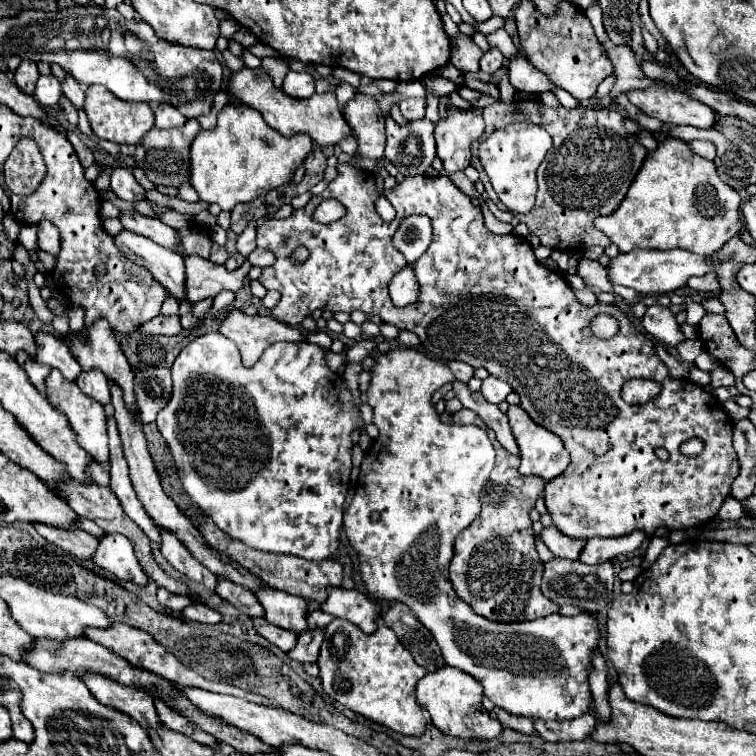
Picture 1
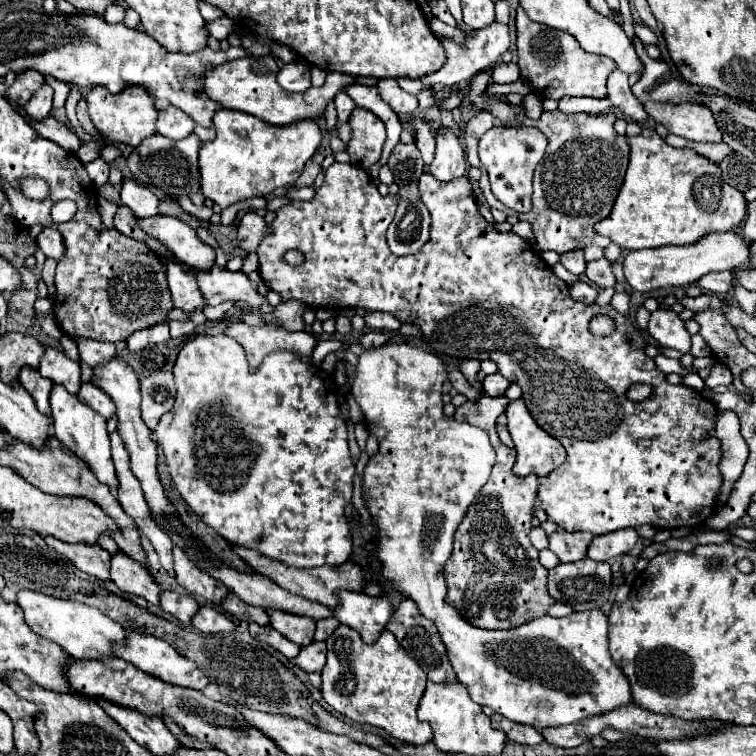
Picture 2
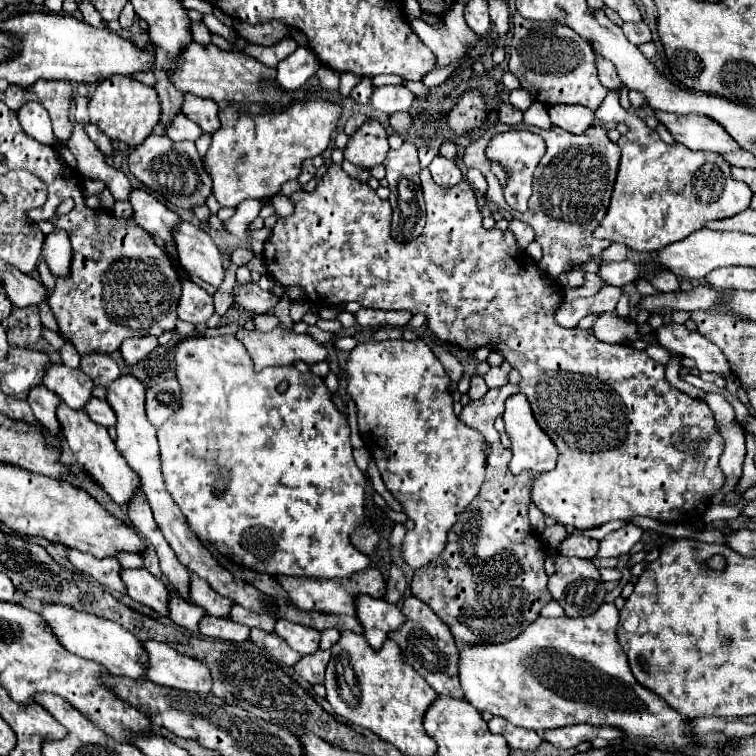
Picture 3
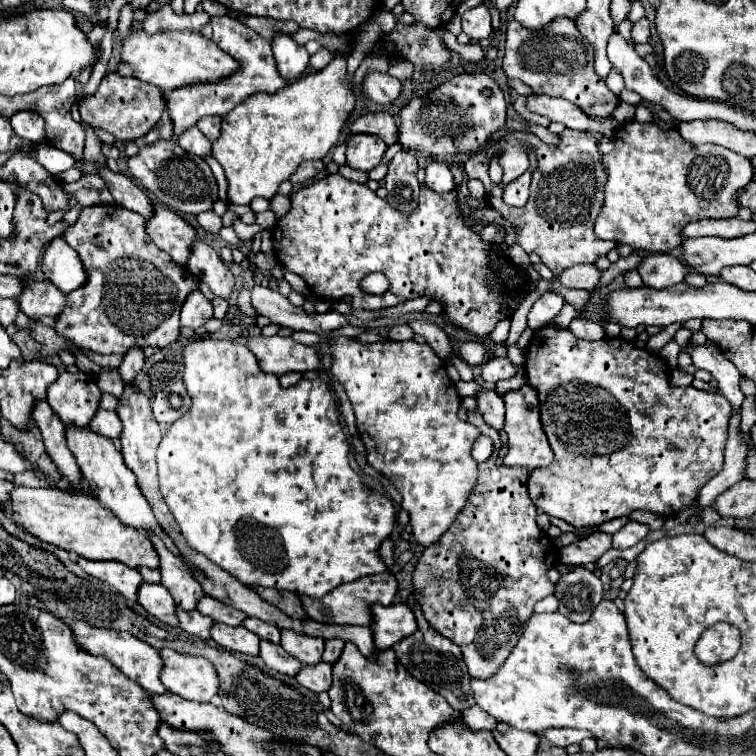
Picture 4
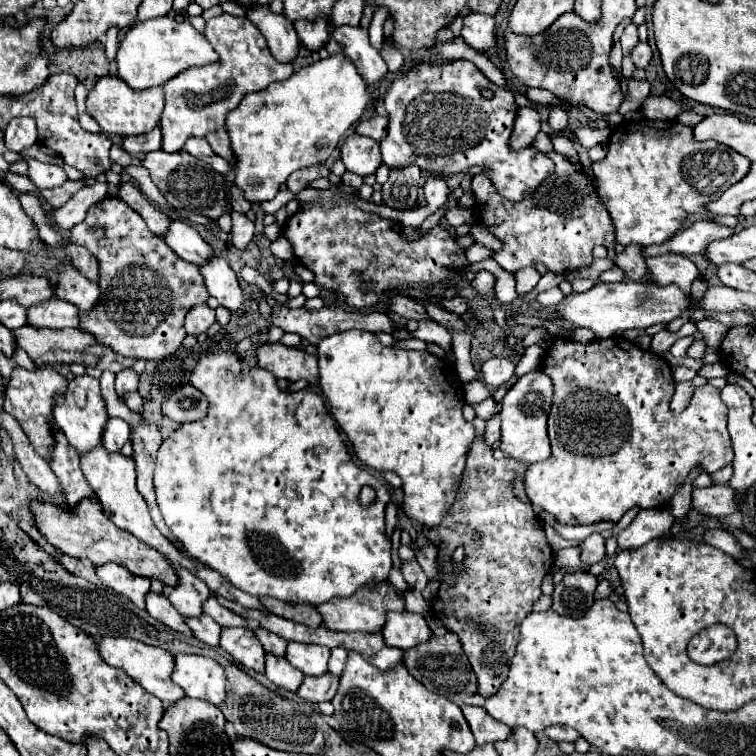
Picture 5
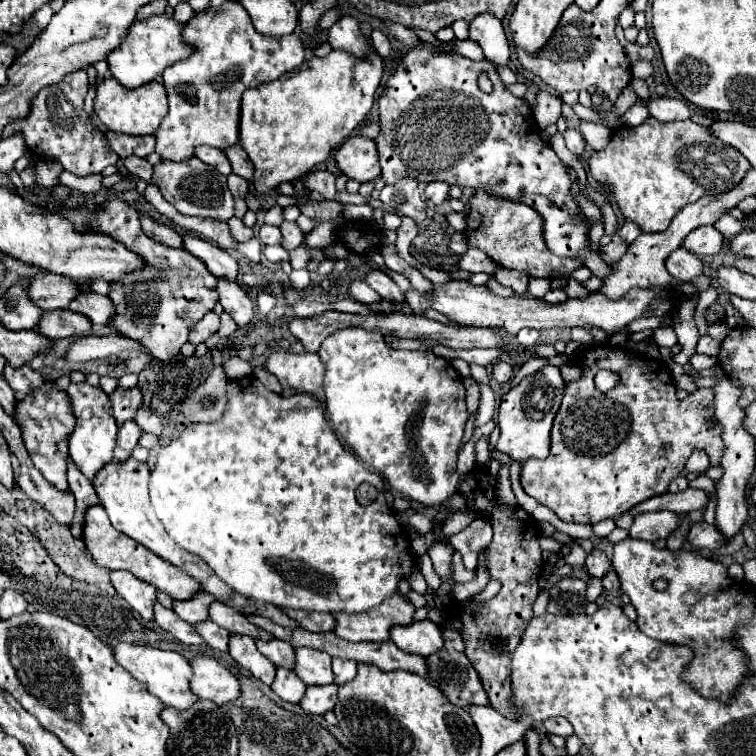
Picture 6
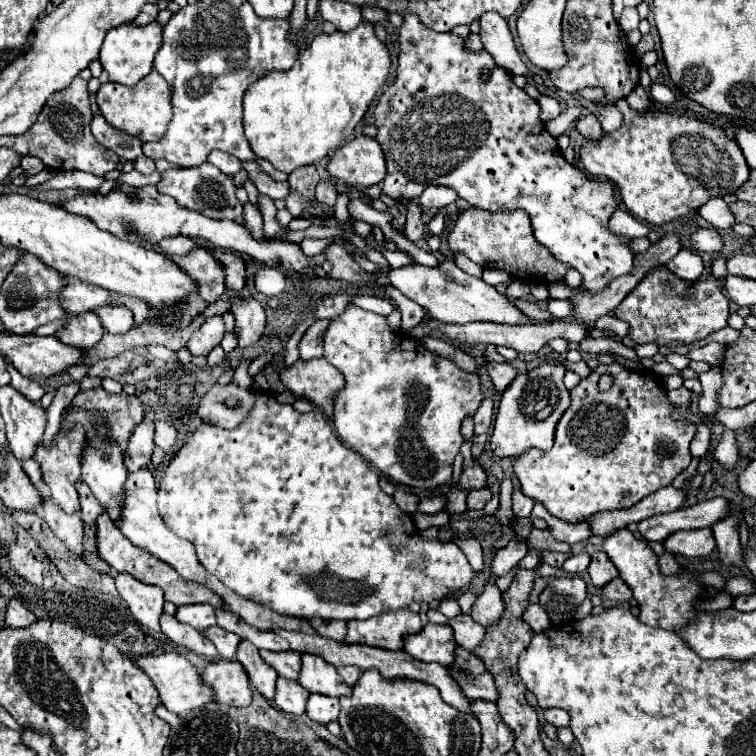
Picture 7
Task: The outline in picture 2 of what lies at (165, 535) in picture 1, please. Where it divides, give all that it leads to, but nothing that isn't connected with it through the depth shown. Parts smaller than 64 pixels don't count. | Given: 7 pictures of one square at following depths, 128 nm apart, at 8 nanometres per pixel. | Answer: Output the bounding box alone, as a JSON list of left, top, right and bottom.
[174,546,228,604]

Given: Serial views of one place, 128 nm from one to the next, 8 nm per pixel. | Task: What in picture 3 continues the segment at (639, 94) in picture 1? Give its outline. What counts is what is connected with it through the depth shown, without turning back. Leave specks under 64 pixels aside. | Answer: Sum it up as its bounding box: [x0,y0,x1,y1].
[656,112,740,152]

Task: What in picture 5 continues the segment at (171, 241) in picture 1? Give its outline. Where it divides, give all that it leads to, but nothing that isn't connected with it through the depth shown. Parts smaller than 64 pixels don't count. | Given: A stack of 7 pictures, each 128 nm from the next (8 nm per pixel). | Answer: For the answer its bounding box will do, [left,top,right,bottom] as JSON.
[200,256,244,312]

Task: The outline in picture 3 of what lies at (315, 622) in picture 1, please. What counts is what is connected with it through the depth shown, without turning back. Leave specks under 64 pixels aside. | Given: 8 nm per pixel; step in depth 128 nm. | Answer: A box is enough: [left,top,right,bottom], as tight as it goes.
[320,628,340,650]

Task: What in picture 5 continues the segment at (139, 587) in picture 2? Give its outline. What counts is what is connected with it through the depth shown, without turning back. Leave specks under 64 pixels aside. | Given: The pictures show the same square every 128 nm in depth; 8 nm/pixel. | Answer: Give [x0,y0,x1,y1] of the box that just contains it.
[146,592,192,636]

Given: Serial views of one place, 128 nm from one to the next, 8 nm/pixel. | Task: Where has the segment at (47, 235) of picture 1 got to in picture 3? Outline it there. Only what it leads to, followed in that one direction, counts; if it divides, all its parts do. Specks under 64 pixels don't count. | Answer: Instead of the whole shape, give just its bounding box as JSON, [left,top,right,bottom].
[42,230,72,280]

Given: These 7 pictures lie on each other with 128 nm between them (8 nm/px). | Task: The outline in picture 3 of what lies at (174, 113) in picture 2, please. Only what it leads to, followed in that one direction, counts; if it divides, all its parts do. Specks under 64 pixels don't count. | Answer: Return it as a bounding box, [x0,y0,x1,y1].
[166,114,202,142]

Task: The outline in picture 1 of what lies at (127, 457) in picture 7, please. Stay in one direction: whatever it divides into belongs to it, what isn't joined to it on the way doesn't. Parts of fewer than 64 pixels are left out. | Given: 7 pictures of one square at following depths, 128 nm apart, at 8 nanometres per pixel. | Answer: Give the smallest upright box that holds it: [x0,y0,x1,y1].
[76,370,110,406]

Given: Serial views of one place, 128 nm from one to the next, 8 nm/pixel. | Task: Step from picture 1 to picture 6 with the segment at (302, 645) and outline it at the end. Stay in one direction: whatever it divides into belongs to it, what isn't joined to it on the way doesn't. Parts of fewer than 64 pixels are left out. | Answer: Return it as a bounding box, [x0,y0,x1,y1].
[300,684,338,714]

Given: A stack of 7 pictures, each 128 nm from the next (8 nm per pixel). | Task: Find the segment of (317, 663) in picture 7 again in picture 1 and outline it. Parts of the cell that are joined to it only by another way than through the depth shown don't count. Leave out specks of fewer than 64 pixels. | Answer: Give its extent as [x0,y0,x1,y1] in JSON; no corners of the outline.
[256,588,308,634]

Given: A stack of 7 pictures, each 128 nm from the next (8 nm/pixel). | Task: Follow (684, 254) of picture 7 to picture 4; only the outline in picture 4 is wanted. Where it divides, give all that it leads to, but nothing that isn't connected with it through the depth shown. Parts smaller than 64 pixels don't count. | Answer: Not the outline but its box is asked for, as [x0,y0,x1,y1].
[638,254,690,288]

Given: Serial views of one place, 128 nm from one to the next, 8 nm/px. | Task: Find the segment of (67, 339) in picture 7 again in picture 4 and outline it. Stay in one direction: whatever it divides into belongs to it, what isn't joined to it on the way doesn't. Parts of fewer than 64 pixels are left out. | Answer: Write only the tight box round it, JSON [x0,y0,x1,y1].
[18,280,66,320]

